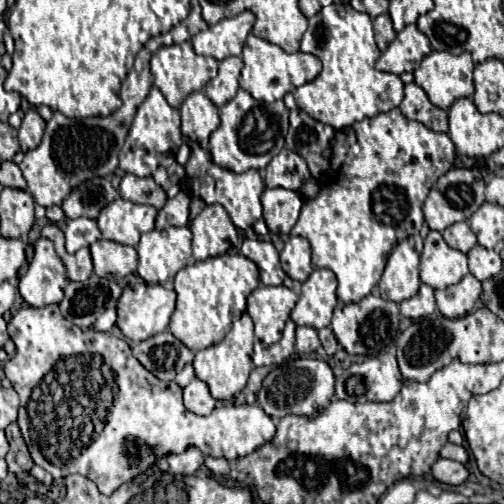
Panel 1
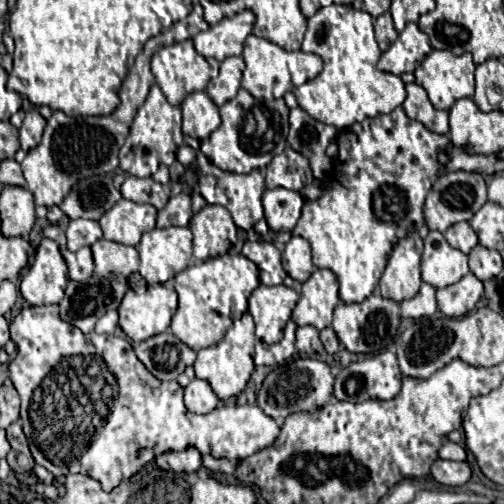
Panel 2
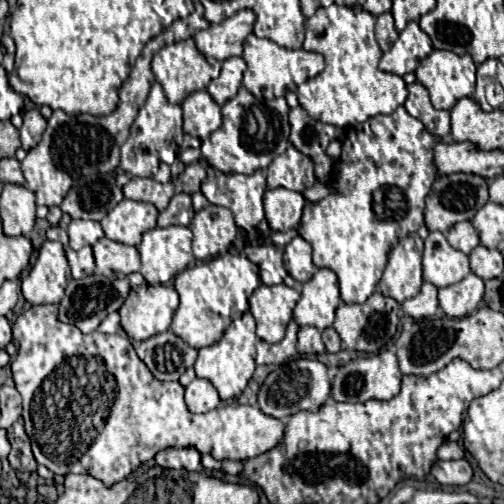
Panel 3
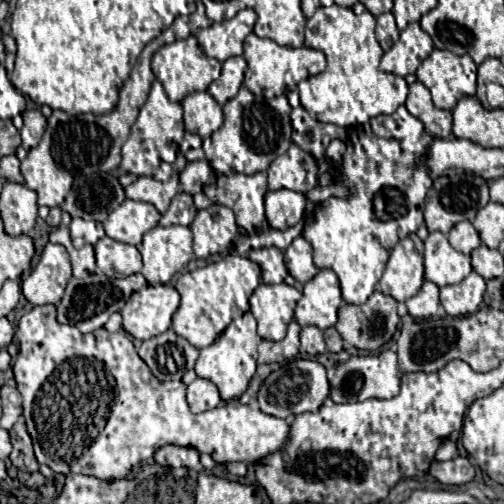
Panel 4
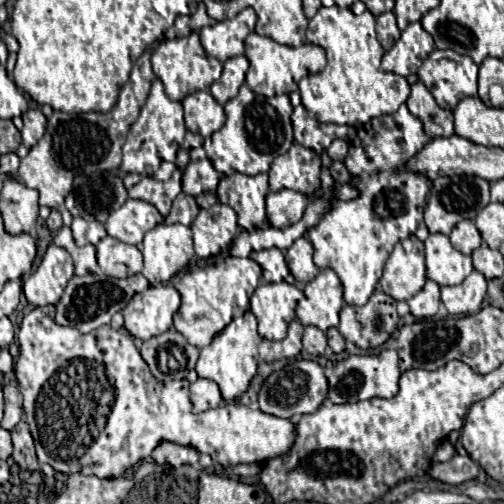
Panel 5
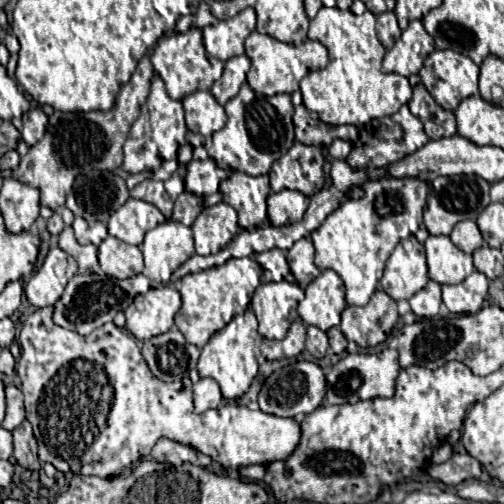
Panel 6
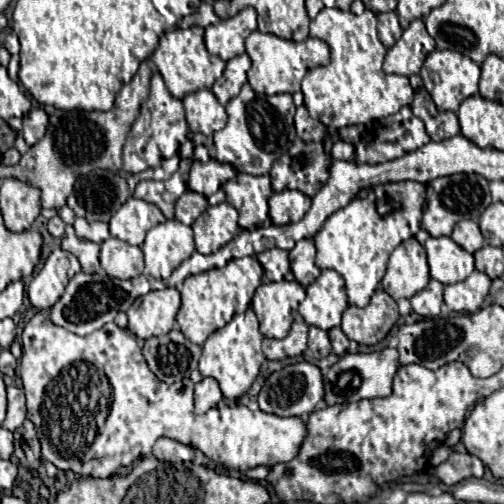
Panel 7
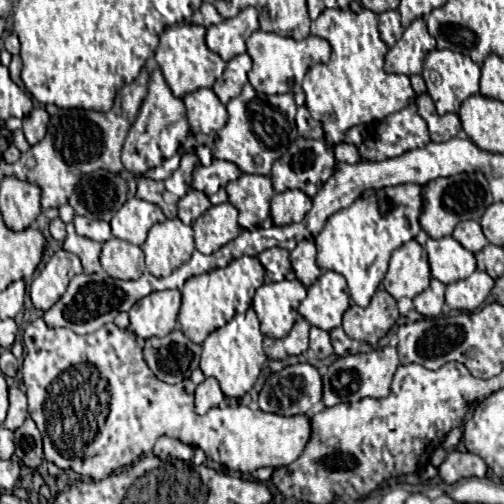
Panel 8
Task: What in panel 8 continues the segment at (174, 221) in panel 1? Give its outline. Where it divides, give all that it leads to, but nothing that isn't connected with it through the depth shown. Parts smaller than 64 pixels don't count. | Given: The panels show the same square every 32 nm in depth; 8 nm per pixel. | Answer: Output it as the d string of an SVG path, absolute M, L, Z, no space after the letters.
M190 190L180 202L178 202L178 218L184 224L194 224L198 216L202 216L208 208L212 208L210 198L200 190Z

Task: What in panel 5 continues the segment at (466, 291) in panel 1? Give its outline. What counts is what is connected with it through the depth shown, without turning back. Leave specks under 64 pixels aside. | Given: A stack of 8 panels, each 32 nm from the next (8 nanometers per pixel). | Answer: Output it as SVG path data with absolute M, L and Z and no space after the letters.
M472 272L458 286L442 288L442 302L450 314L476 314L486 296L486 278L480 272Z

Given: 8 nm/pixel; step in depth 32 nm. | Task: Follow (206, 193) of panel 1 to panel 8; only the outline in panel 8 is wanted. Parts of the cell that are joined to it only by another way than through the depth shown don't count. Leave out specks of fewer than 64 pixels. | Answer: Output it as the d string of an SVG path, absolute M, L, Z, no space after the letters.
M244 174L240 180L226 186L228 200L240 212L238 224L246 230L260 226L270 216L270 200L274 198L272 178L258 174Z

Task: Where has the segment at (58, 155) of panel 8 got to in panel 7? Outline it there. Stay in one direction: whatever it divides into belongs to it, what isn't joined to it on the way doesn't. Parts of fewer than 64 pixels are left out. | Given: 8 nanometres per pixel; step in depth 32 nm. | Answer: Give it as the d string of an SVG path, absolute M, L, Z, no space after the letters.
M148 60L142 62L138 74L130 84L126 84L114 102L114 108L108 112L84 112L84 110L56 110L50 116L46 136L36 142L20 160L20 166L26 174L26 182L42 190L42 208L62 208L70 196L76 180L92 170L122 170L122 146L130 126L134 124L142 102L148 96L150 86L150 66Z

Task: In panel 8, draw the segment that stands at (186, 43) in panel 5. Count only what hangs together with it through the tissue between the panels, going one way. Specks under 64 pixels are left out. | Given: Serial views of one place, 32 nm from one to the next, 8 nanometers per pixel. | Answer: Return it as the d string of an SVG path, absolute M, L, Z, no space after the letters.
M176 22L174 26L168 26L160 34L160 46L156 50L154 60L160 66L172 94L178 98L182 98L188 92L200 90L200 88L212 88L212 84L222 76L227 64L206 46L206 28L204 26L184 24L184 22Z

